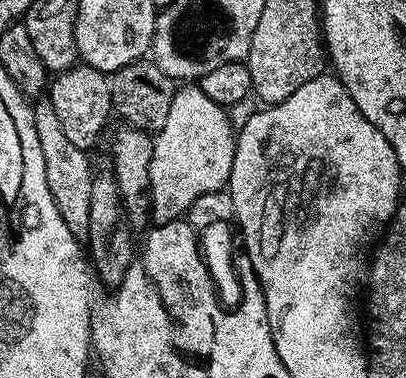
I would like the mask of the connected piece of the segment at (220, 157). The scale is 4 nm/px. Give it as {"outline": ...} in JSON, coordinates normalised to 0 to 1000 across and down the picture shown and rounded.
{"outline":[[[446,225],[433,233],[411,320],[377,368],[377,402],[367,439],[365,524],[372,529],[372,579],[379,593],[443,579],[495,513],[547,503],[562,487],[569,437],[579,415],[579,339],[567,325],[567,296],[544,283],[490,225]]]}

